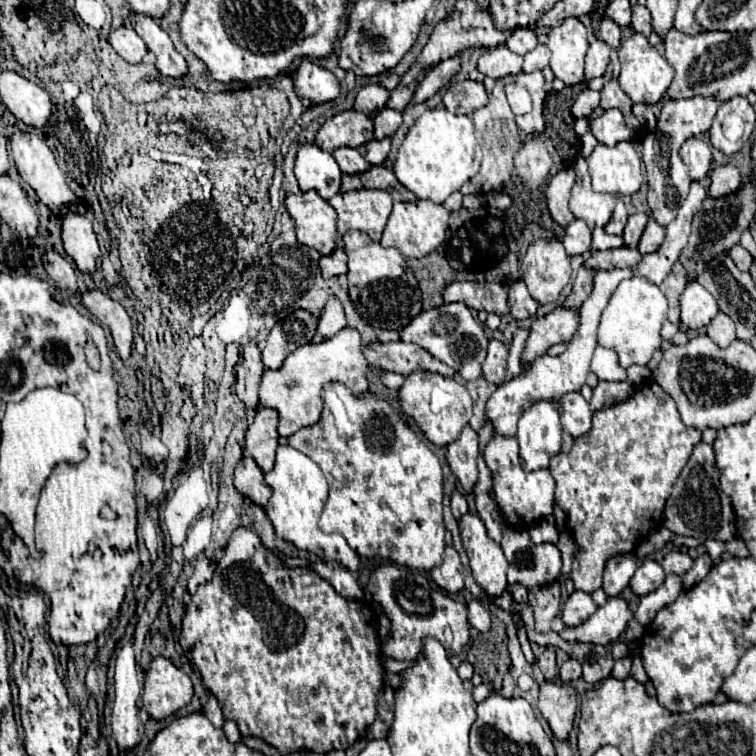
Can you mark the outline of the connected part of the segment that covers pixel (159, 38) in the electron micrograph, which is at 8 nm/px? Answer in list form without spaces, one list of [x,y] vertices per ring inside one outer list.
[[[130,14],[130,22],[138,36],[146,42],[148,50],[156,56],[156,68],[164,76],[180,78],[188,72],[186,60],[176,52],[170,36],[158,26],[158,22],[144,14]]]

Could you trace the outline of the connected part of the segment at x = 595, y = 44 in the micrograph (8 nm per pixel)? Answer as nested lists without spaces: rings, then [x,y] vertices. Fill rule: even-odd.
[[[592,40],[585,56],[585,80],[604,76],[606,66],[608,66],[608,56],[610,56],[610,46],[602,40]]]

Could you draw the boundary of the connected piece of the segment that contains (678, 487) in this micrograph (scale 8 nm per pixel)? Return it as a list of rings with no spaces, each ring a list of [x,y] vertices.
[[[700,442],[694,448],[688,464],[680,472],[678,480],[674,482],[674,490],[664,508],[664,526],[678,536],[692,536],[700,542],[706,542],[708,538],[728,542],[734,538],[736,518],[730,506],[730,498],[726,498],[720,488],[720,470],[714,462],[712,444]]]

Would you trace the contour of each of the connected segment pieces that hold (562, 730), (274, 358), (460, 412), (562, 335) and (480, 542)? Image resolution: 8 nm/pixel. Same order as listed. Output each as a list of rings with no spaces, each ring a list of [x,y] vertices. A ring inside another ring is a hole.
[[[540,680],[538,710],[548,720],[554,736],[558,740],[566,740],[574,726],[574,718],[578,710],[576,690],[568,684]]]
[[[296,310],[288,318],[276,322],[268,334],[266,348],[262,350],[264,366],[272,370],[280,368],[290,352],[312,342],[316,326],[318,318],[312,316],[308,310]]]
[[[416,370],[406,376],[402,388],[398,390],[398,400],[402,412],[414,418],[418,428],[434,446],[448,446],[450,442],[454,442],[460,436],[462,428],[472,418],[472,398],[468,390],[462,384],[458,384],[454,378],[424,370]]]
[[[556,306],[550,314],[536,318],[530,328],[530,338],[522,354],[524,364],[530,364],[538,356],[544,356],[552,344],[570,342],[574,330],[578,330],[578,314],[580,308]]]
[[[464,514],[458,520],[458,526],[474,580],[484,588],[486,594],[500,596],[508,588],[508,562],[504,558],[502,548],[492,538],[488,538],[486,528],[476,514]]]

